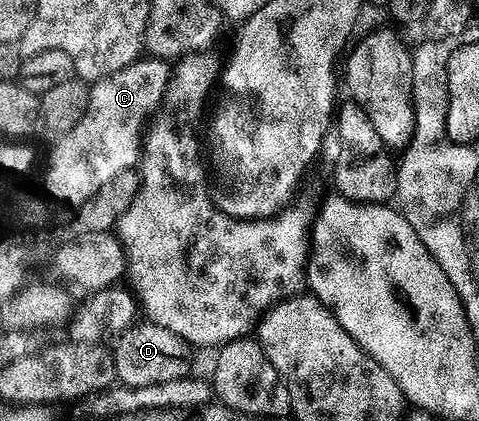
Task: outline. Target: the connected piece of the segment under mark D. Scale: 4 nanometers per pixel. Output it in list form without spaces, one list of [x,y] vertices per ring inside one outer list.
[[[143,321],[143,326],[131,324],[117,335],[118,343],[113,343],[116,379],[122,386],[151,386],[164,384],[164,380],[180,380],[191,377],[190,353],[192,347],[176,332],[155,326],[153,322]]]

